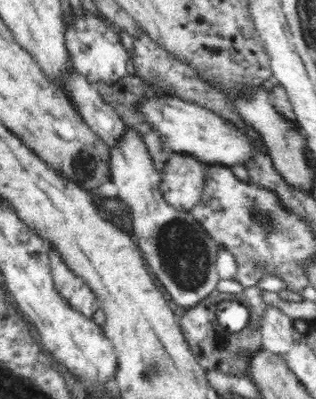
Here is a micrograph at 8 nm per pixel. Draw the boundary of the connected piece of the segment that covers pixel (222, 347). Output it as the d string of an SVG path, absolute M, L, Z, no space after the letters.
M258 287L240 288L240 294L224 295L221 289L214 291L194 308L186 310L179 318L182 335L193 349L197 362L205 370L218 370L231 376L248 378L248 359L251 353L263 349L261 340L261 318L264 306L256 307L246 304L249 300L262 300L258 296Z

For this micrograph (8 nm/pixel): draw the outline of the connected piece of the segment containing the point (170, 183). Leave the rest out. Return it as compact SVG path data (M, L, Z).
M173 152L161 171L161 189L164 200L178 211L190 212L198 205L206 186L206 165L187 155Z

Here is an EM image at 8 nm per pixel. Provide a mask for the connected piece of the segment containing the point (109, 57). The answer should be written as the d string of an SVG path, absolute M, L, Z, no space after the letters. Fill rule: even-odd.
M85 10L81 16L74 14L73 21L65 23L65 29L65 45L71 64L87 78L87 82L105 82L115 86L128 75L129 55L120 41L118 26L112 21L93 16Z

